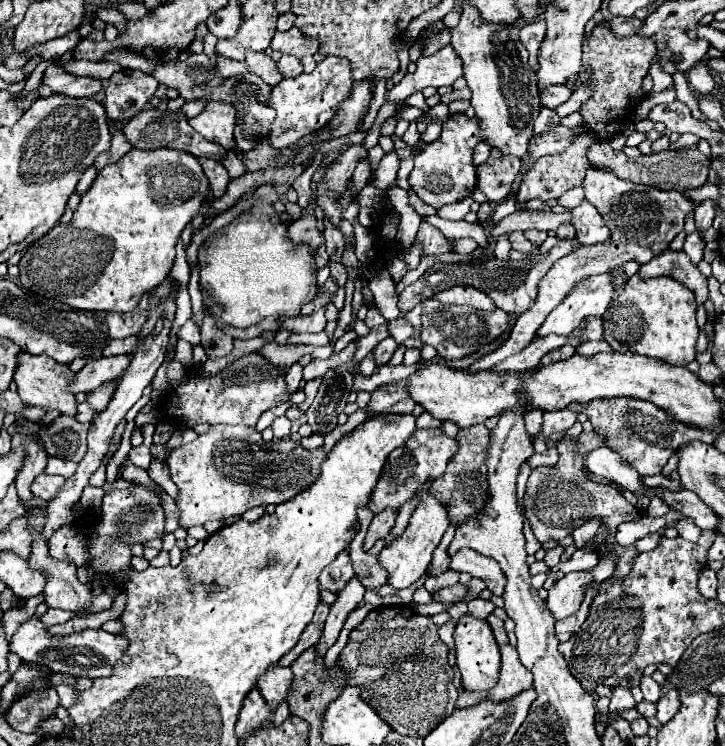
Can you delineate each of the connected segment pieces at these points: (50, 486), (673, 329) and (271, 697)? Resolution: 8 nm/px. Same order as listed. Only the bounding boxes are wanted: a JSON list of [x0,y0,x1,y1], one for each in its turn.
[[32,474,66,500],[604,274,700,366],[256,666,294,712]]

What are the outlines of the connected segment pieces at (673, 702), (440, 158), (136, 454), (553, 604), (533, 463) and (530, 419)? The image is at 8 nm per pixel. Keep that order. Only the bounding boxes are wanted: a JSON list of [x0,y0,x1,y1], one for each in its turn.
[[656,690,680,724],[408,114,480,208],[128,424,155,468],[546,572,592,622],[528,444,558,468],[524,410,542,436]]

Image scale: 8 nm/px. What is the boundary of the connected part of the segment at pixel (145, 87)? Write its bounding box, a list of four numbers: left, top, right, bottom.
[106,70,158,122]

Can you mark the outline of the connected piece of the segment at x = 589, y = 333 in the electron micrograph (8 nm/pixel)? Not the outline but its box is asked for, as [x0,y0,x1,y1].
[580,318,602,344]

